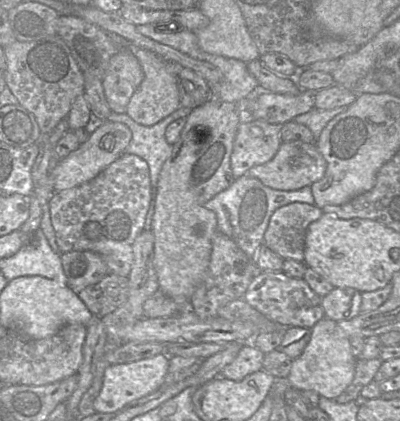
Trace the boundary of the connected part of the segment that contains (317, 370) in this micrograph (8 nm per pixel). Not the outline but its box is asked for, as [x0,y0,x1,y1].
[288,317,356,399]

